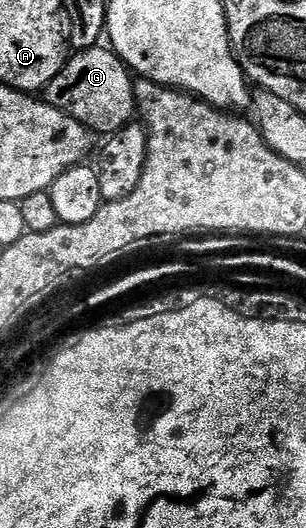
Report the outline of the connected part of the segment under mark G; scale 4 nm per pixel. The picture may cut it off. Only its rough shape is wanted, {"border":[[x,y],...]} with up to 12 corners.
{"border":[[101,44],[76,51],[43,98],[108,136],[134,121],[134,75]]}

